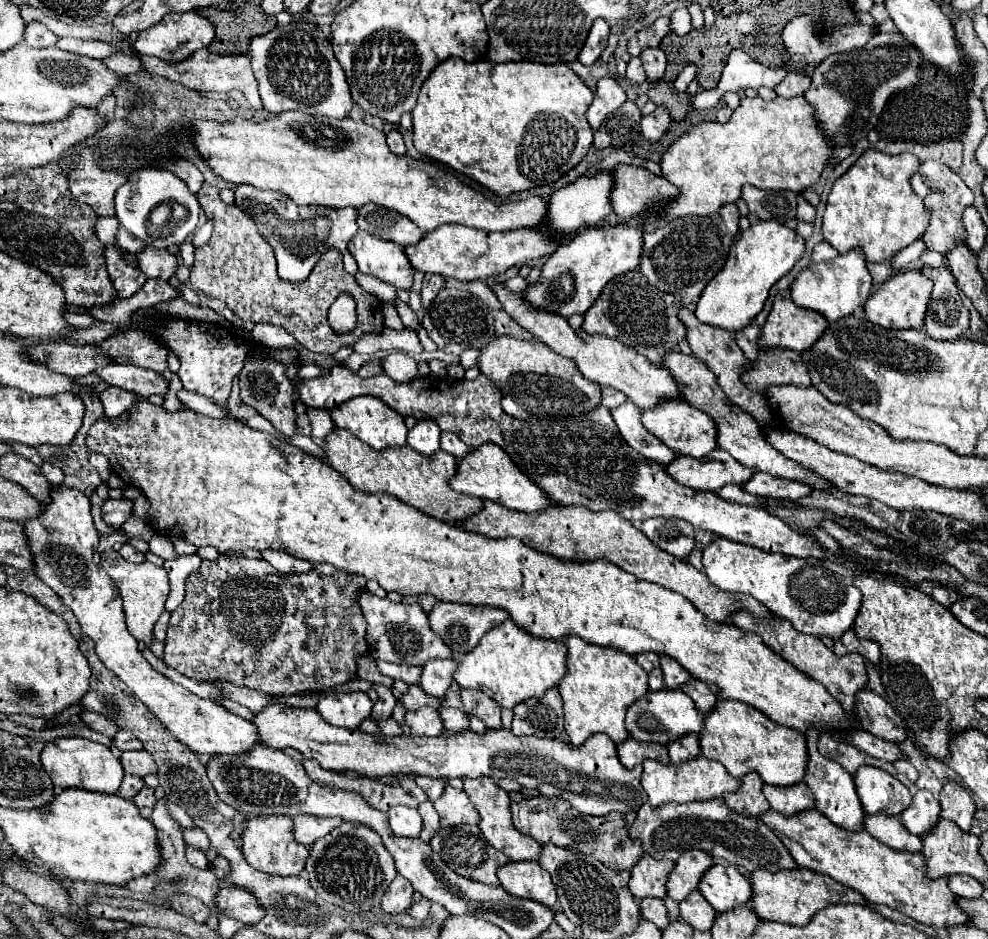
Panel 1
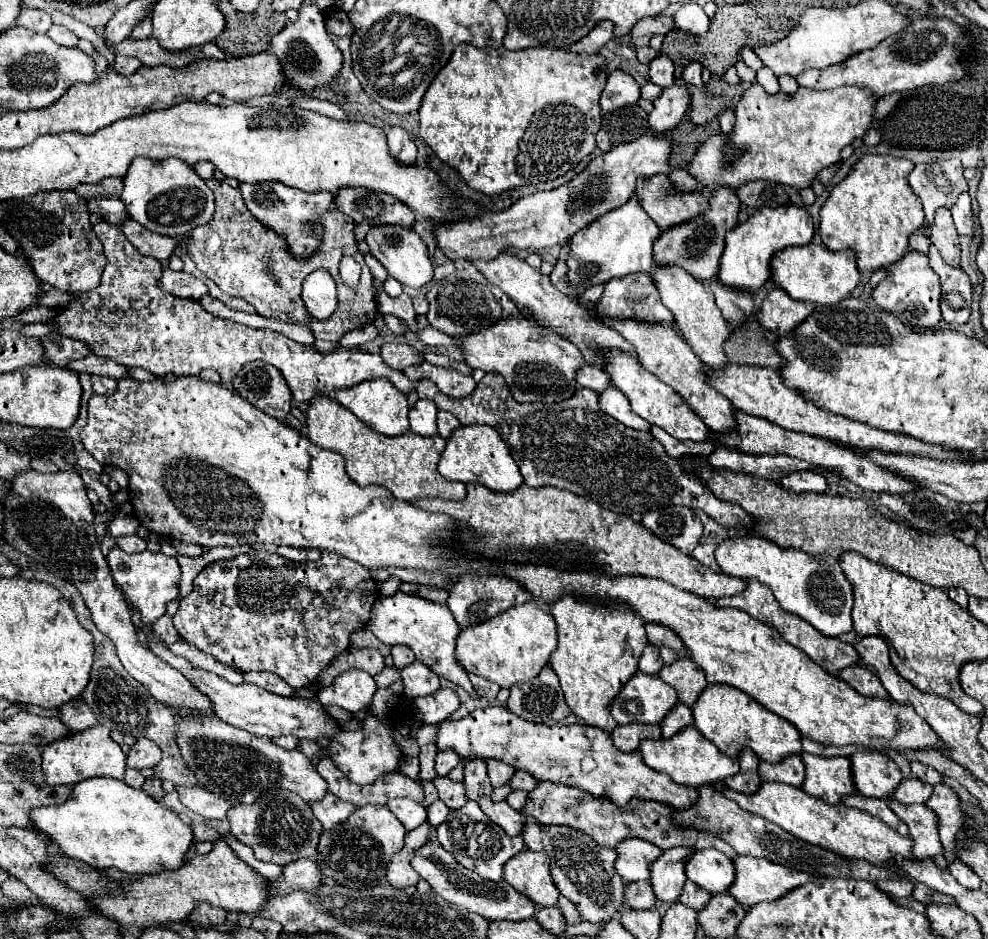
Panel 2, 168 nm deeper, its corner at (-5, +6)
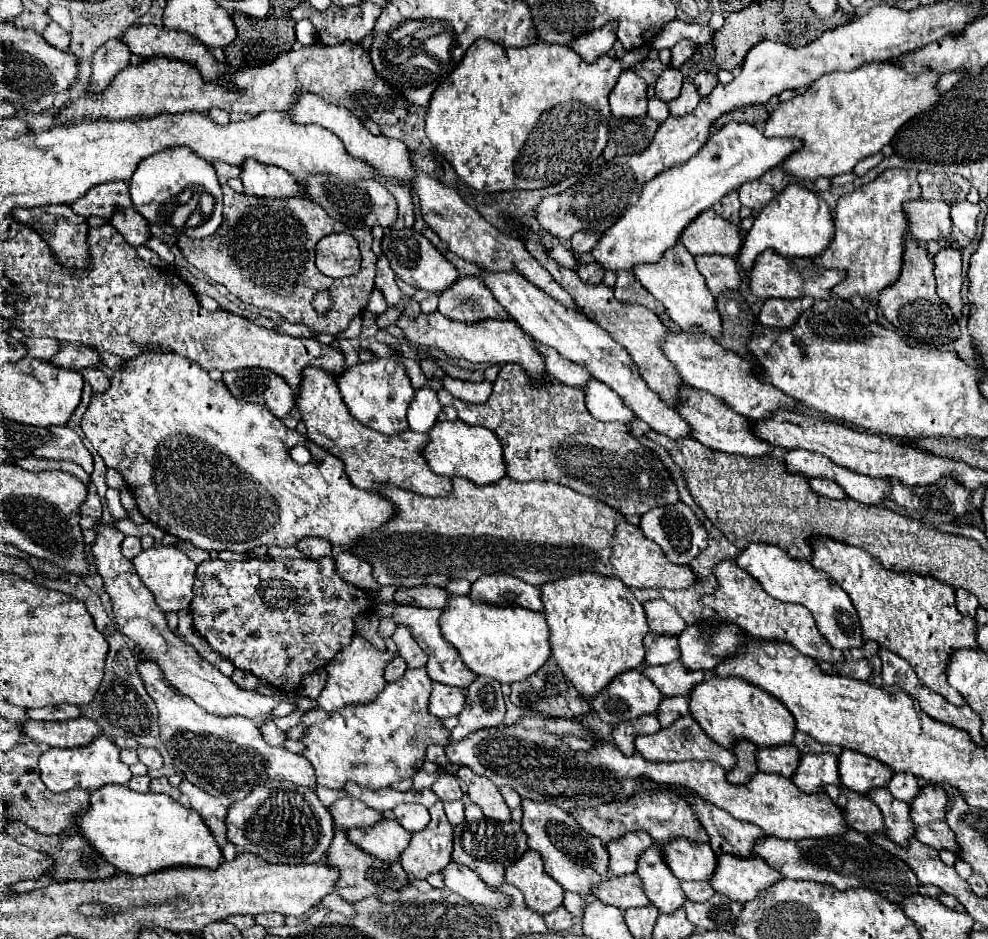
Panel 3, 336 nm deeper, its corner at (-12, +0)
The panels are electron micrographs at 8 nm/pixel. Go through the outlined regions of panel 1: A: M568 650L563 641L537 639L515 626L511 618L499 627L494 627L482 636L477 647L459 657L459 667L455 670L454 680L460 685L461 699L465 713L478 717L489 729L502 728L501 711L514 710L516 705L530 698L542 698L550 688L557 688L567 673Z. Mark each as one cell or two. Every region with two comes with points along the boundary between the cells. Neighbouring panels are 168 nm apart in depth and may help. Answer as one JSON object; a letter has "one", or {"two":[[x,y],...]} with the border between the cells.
{"A":{"two":[[462,688],[474,688],[485,692],[501,708]]}}

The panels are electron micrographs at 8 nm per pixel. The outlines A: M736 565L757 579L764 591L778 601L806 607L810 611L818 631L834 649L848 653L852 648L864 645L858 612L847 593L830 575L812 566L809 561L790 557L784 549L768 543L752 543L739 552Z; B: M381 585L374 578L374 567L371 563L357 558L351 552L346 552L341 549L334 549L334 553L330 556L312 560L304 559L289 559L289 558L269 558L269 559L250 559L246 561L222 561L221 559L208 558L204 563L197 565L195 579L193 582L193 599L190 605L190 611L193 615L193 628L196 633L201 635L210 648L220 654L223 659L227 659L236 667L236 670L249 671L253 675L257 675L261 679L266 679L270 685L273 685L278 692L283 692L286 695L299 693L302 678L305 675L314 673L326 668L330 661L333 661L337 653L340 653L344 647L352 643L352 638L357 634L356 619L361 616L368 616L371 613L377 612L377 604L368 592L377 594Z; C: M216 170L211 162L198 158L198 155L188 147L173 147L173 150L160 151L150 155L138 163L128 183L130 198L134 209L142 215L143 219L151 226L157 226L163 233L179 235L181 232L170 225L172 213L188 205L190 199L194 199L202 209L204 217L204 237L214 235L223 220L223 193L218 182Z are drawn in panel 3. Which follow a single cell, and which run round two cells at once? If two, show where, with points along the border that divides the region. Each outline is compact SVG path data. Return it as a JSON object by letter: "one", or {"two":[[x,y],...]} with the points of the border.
{"A":"one","B":{"two":[[333,554],[337,574],[347,582],[351,582],[368,591]]},"C":"one"}

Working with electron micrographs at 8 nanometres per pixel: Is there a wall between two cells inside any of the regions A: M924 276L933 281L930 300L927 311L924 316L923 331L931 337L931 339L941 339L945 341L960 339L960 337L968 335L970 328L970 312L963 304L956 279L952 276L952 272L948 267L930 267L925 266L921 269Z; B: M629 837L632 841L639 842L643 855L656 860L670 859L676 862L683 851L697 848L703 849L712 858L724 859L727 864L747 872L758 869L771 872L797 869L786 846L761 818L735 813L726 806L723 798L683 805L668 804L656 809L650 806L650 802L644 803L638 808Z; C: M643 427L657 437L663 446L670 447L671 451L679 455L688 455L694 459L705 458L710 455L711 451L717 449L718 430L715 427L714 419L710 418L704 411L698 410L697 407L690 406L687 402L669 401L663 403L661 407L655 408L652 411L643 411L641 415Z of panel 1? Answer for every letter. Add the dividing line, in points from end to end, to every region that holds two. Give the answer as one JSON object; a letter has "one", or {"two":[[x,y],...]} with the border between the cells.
{"A":"one","B":"one","C":"one"}

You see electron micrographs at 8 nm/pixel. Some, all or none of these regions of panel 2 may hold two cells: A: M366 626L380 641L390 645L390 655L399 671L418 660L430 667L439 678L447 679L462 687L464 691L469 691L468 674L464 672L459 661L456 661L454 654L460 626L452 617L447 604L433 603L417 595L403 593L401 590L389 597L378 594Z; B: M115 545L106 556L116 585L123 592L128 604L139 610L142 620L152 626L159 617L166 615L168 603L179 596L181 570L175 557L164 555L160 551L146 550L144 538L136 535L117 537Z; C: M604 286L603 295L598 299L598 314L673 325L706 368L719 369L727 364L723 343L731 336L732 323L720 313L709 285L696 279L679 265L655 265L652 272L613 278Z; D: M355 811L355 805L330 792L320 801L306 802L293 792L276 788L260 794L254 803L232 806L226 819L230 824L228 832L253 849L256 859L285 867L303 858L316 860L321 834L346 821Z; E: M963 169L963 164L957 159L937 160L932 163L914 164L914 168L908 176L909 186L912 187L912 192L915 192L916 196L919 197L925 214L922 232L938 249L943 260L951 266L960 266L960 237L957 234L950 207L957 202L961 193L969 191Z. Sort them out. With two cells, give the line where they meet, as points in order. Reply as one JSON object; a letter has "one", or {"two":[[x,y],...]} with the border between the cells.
{"A":{"two":[[390,646],[406,644],[416,659]]},"B":{"two":[[115,546],[128,553],[146,550]]},"C":{"two":[[651,272],[649,275],[653,280],[654,287],[662,304],[671,313],[673,324]]},"D":{"two":[[310,802],[311,812],[324,830]]},"E":{"two":[[949,209],[945,206],[940,206],[930,221],[925,220]]}}

